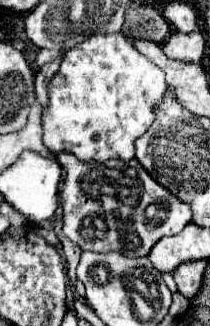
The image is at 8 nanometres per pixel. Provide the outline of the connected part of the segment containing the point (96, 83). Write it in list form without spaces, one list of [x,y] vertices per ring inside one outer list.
[[[98,32],[96,36],[90,36],[86,44],[80,44],[80,48],[68,50],[62,56],[58,72],[50,80],[50,106],[42,114],[44,146],[54,154],[72,152],[82,160],[130,160],[134,158],[134,140],[150,128],[154,120],[154,108],[162,100],[164,92],[164,72],[146,56],[142,56],[122,32]]]

